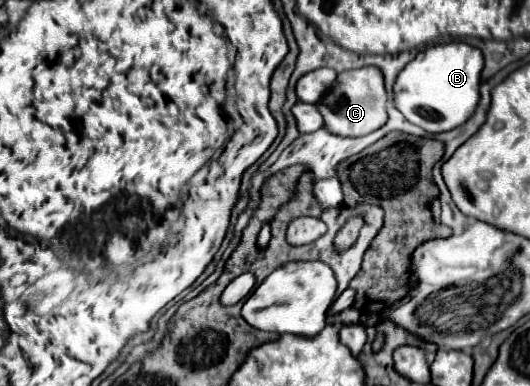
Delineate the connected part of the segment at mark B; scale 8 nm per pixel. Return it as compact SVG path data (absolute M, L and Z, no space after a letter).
M467 43L433 45L417 53L407 67L397 75L393 93L395 107L407 121L425 129L427 133L449 131L465 123L479 103L479 75L483 69L483 55Z

